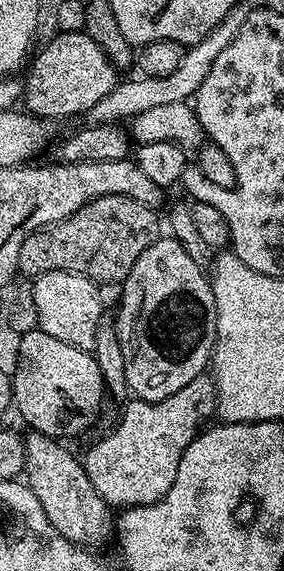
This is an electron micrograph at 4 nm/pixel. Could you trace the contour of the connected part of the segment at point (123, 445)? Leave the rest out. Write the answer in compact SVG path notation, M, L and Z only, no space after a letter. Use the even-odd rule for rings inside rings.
M203 374L192 378L188 386L180 386L176 394L168 394L168 398L134 398L131 401L123 410L118 425L103 440L96 441L84 455L86 473L92 486L96 486L100 498L107 505L118 507L118 510L134 508L138 504L154 504L172 490L182 451L194 441L207 423L205 420L215 415L218 388L214 385L213 375Z

